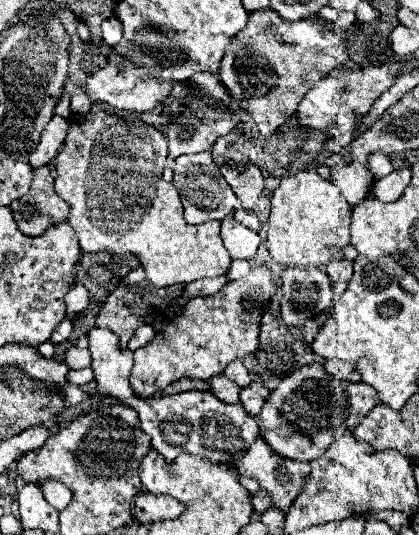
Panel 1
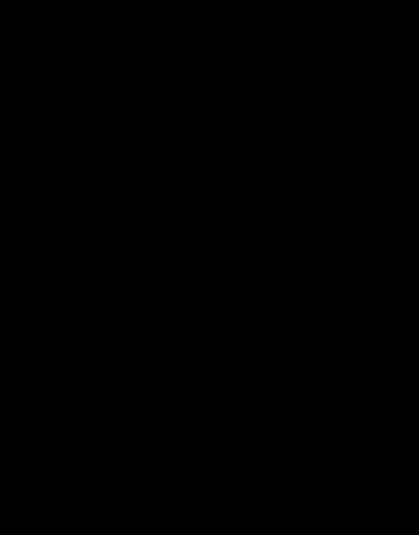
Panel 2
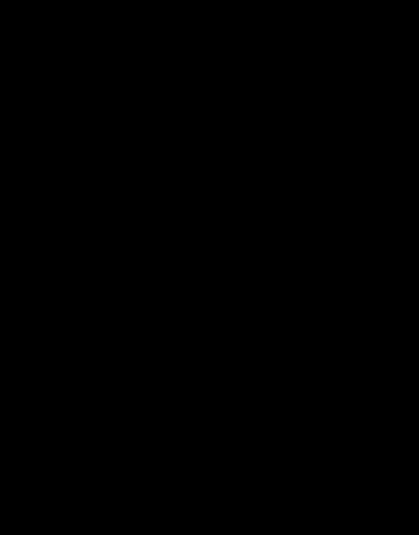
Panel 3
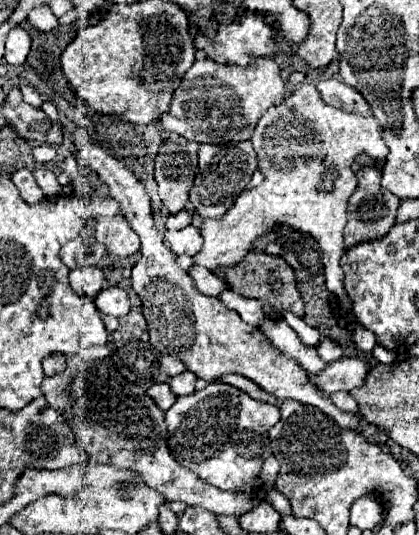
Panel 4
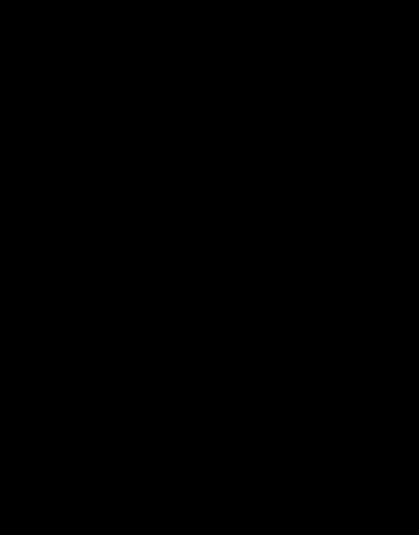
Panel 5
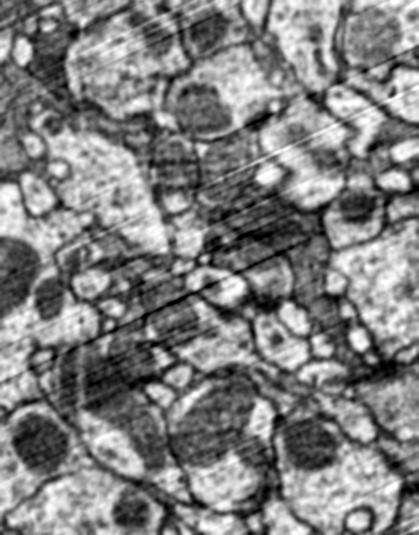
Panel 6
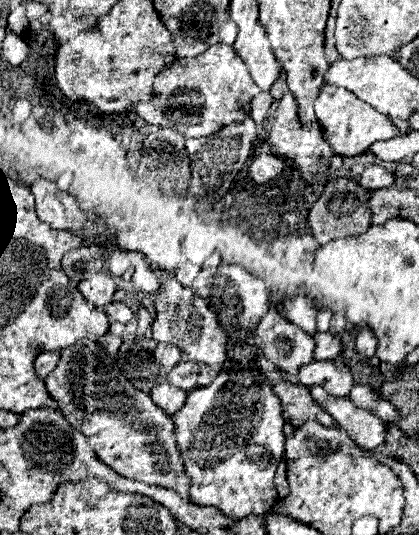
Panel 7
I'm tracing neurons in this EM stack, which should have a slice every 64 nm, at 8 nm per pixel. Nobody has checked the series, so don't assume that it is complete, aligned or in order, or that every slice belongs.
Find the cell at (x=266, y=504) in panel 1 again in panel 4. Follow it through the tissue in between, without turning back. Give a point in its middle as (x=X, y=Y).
(x=169, y=523)

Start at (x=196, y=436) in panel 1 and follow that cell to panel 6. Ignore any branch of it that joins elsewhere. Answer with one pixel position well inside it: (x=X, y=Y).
(x=221, y=431)

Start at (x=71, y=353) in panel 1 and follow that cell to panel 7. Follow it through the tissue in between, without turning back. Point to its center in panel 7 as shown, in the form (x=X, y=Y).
(x=327, y=347)

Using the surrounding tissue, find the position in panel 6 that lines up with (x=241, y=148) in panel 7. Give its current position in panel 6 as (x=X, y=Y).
(x=250, y=151)

